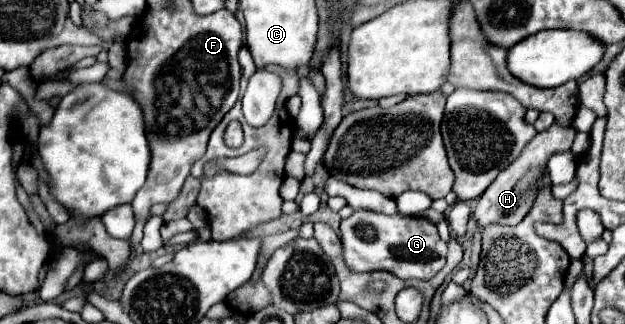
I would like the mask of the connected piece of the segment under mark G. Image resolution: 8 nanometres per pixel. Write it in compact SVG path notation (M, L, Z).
M355 210L347 220L341 220L341 244L349 270L385 270L403 280L431 280L445 266L447 256L447 244L439 238L435 224L423 218L385 216L373 210Z

